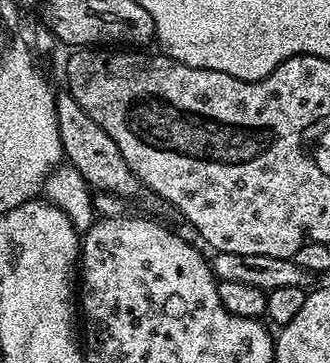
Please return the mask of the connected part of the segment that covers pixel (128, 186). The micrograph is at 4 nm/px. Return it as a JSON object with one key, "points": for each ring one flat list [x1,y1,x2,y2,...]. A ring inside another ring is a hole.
{"points":[[61,92,56,95,57,100,57,123,59,124,59,140,61,141,61,152,64,161,74,166,83,176,83,180,94,191,107,194,116,194,122,199,128,200,142,189,140,180,127,168,127,160,123,160,123,152,115,148,115,140,103,132,83,108,79,108,77,101,68,94]]}

